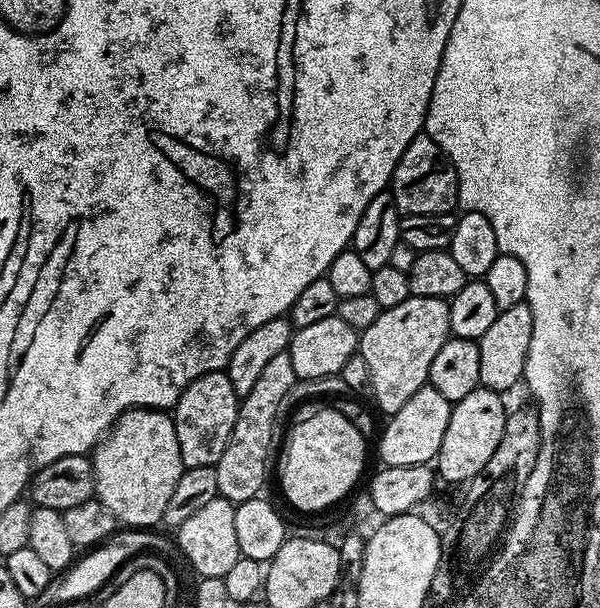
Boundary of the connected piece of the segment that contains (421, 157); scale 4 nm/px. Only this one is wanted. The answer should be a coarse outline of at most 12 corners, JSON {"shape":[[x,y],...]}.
{"shape":[[425,132],[388,192],[402,216],[459,209],[456,168]]}

